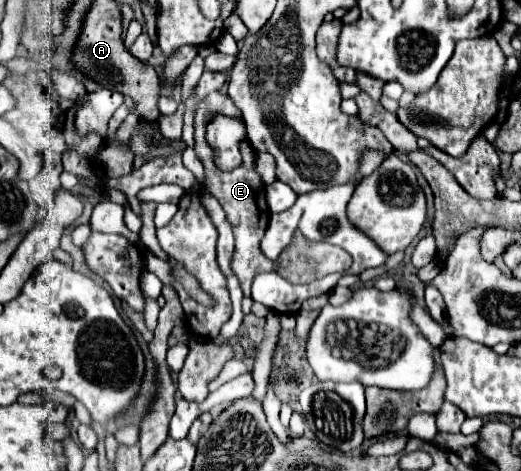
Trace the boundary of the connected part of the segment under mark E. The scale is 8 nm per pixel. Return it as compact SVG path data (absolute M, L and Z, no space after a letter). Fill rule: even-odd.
M222 93L208 95L198 105L198 111L196 111L196 117L194 117L194 127L196 127L194 151L196 151L198 159L202 161L202 165L204 165L204 187L220 201L220 205L226 211L228 221L232 223L234 237L236 237L236 251L234 251L234 259L232 259L232 269L234 269L234 273L240 281L240 287L242 287L244 295L248 297L254 275L260 273L260 271L272 271L274 269L274 263L270 259L266 259L260 251L260 239L264 237L264 231L266 231L268 219L270 219L268 205L266 205L266 199L264 199L264 183L260 181L260 175L254 169L256 167L256 157L254 157L254 149L250 147L248 141L244 141L244 145L240 145L242 165L232 169L232 171L216 169L216 163L212 161L212 149L208 149L208 143L204 141L204 133L206 133L206 127L210 123L208 115L234 115L234 111L236 111L236 105L232 101L224 101Z

